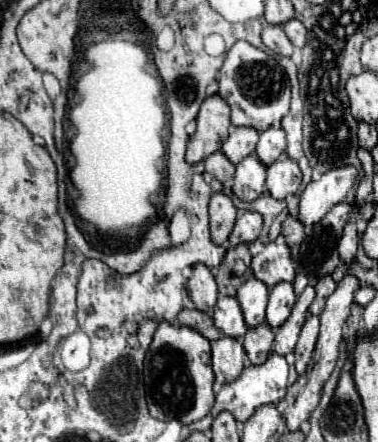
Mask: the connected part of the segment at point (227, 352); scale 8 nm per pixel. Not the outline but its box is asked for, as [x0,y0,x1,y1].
[212,337,246,383]

